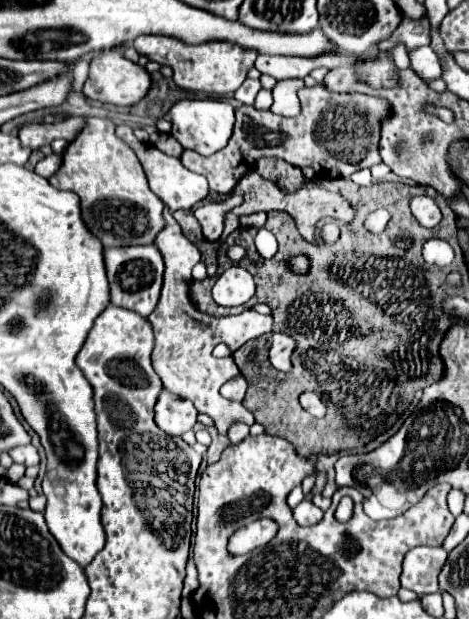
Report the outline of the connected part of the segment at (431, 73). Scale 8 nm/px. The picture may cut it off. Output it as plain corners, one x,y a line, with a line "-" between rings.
419,47
417,51
413,49
409,59
411,59
411,71
415,71
415,75
421,77
425,83
441,77
441,65
437,55
433,55
431,47

